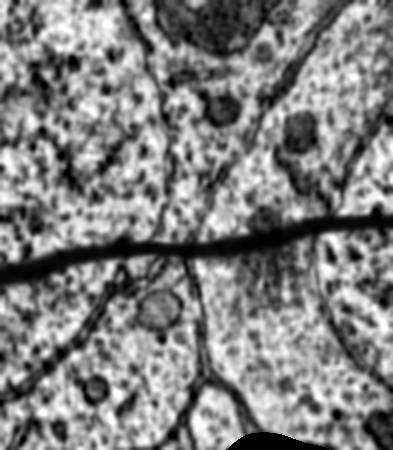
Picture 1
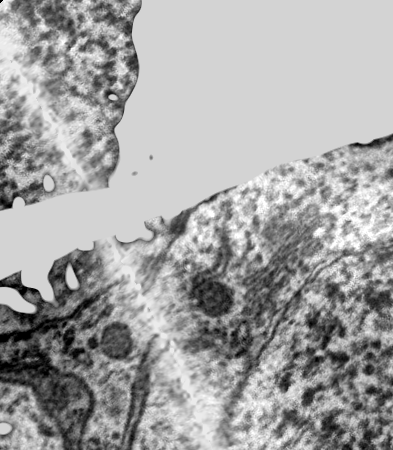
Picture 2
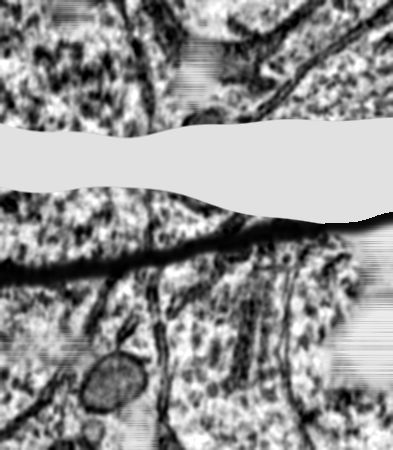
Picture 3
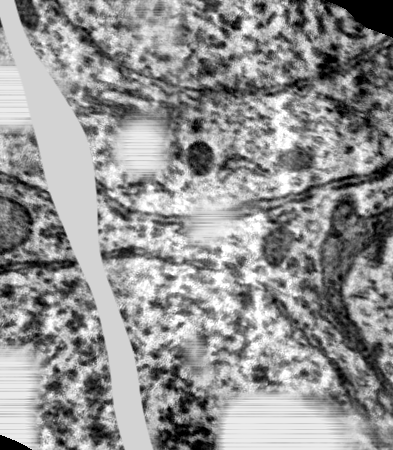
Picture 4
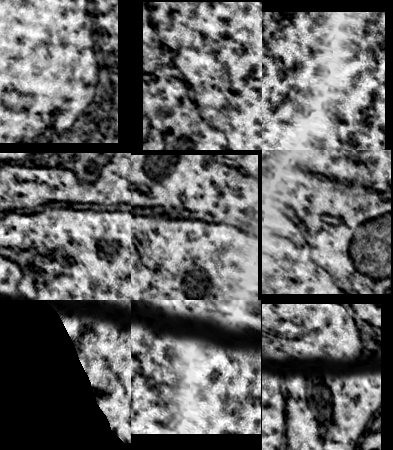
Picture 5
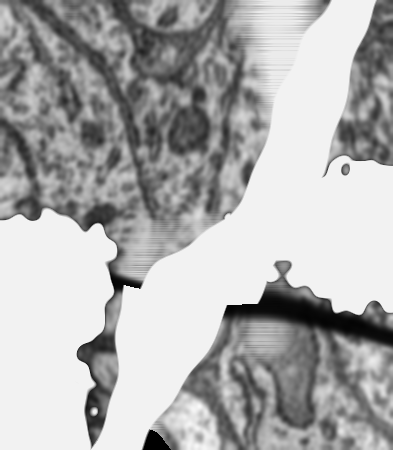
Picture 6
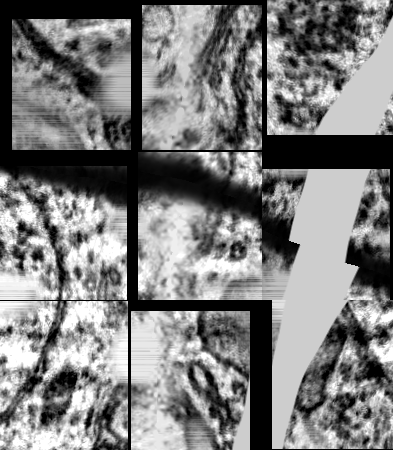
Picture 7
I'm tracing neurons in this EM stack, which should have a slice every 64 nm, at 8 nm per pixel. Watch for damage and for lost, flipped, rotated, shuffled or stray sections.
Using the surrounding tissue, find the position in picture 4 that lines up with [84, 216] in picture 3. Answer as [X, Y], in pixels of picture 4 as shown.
[196, 335]

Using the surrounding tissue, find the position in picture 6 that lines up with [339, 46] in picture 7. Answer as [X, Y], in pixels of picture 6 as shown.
[389, 60]

